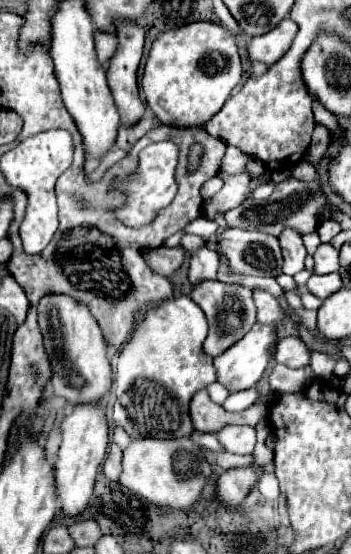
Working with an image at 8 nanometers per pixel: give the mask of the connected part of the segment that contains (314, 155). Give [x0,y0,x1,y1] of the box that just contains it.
[306,124,330,164]

